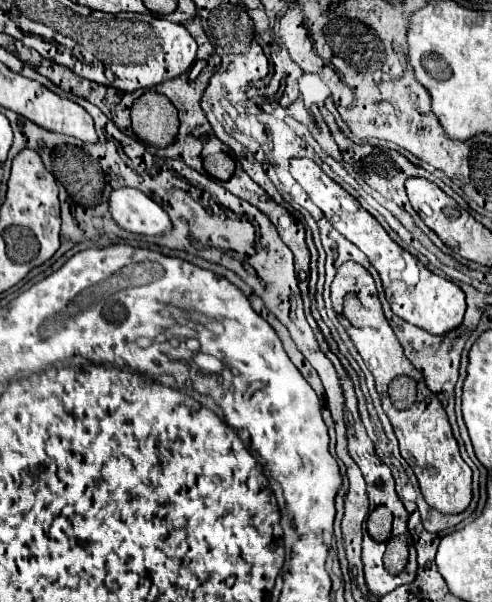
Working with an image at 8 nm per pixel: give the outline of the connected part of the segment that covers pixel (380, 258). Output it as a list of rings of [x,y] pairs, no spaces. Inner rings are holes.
[[[292,159],[290,173],[304,187],[304,191],[310,195],[310,199],[324,211],[326,219],[336,227],[336,231],[342,233],[360,251],[366,253],[372,267],[378,271],[378,275],[382,279],[382,287],[386,291],[386,299],[388,299],[392,311],[400,319],[416,325],[432,335],[444,335],[444,333],[460,327],[464,313],[466,313],[466,301],[464,301],[462,289],[456,283],[434,275],[422,263],[418,263],[412,255],[408,255],[400,245],[396,245],[390,239],[390,235],[384,231],[384,227],[346,189],[342,189],[336,181],[332,181],[322,171],[322,167],[318,163],[314,163],[312,159]],[[406,263],[416,263],[416,267],[418,267],[418,277],[414,281],[410,281],[410,277],[406,277]]]

